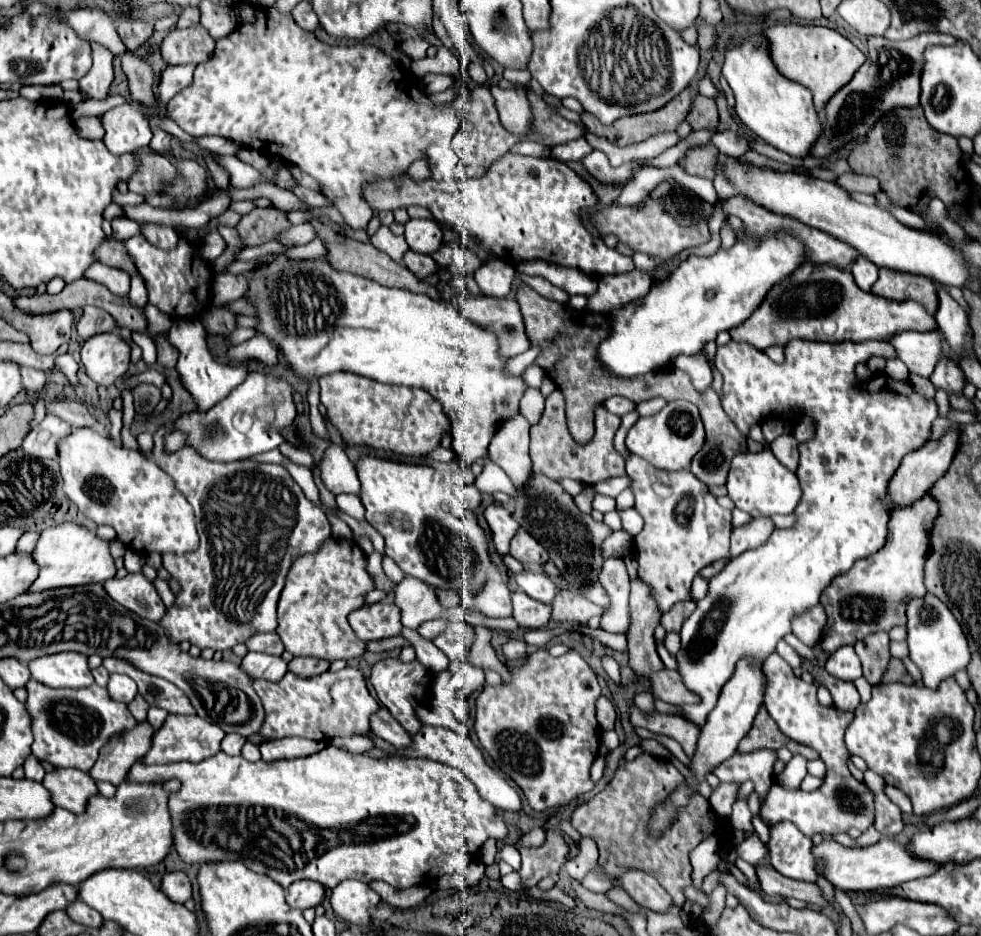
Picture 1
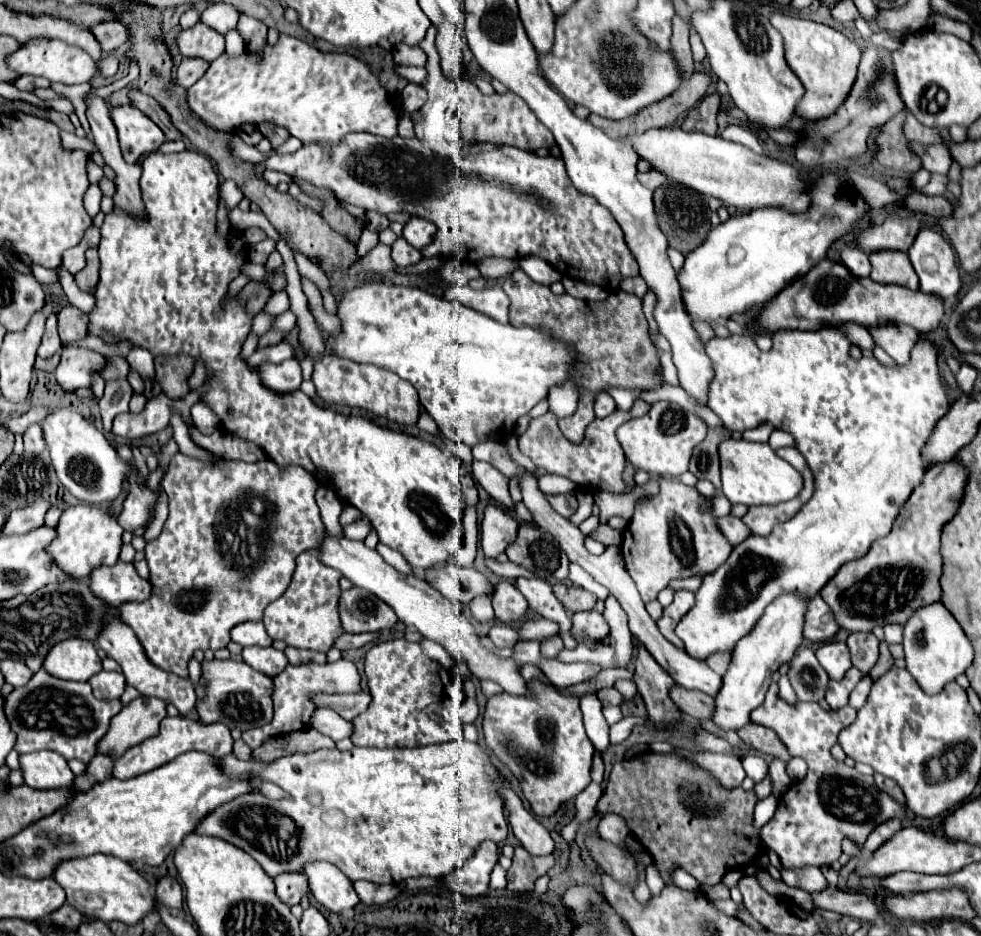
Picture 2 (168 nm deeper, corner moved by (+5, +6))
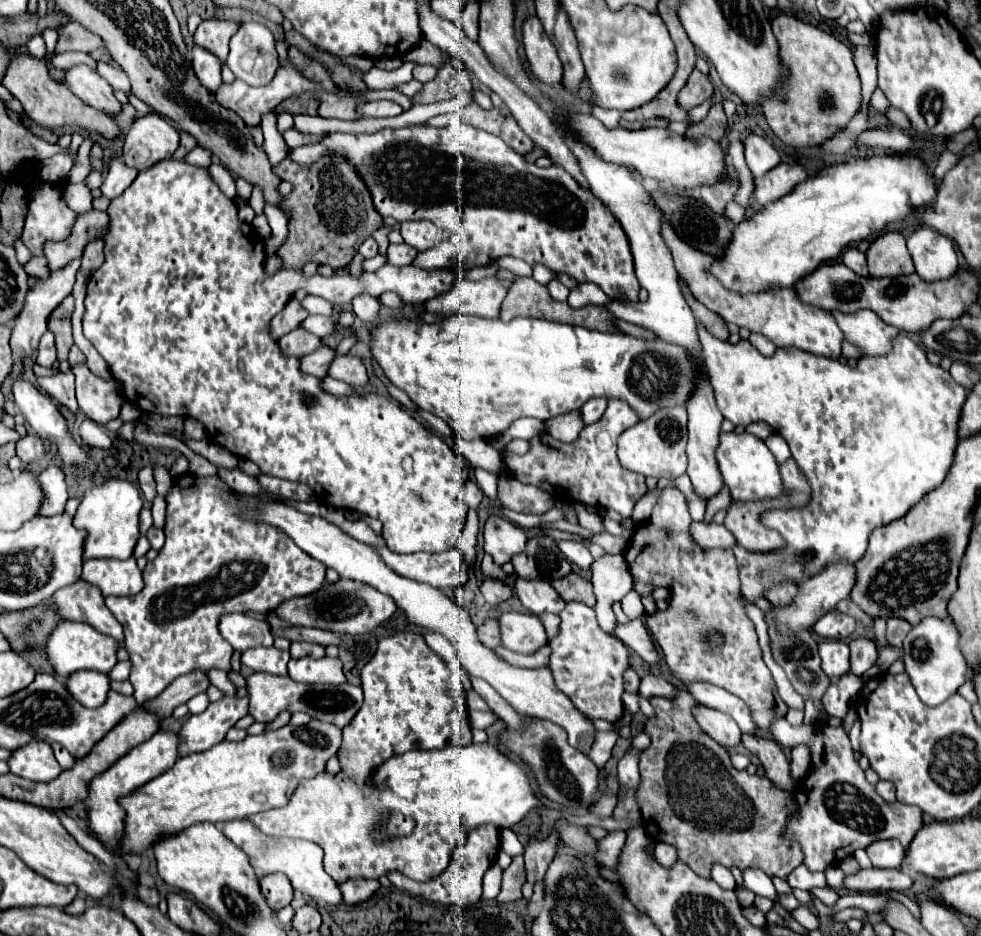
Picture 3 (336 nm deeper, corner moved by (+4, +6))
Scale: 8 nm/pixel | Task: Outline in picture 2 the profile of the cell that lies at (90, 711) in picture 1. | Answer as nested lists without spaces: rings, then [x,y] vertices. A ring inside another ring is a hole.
[[[45,669],[33,673],[25,687],[5,697],[5,715],[17,733],[15,749],[21,755],[49,749],[65,759],[79,759],[83,763],[93,759],[95,743],[105,735],[111,717],[117,715],[121,707],[119,701],[95,699],[89,683],[63,681],[49,675]]]

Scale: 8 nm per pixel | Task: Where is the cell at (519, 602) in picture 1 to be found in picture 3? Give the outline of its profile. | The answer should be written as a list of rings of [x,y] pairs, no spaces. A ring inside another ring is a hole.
[[[488,577],[480,583],[480,591],[490,605],[500,605],[502,601],[512,597],[512,589],[508,585],[504,585],[502,581],[496,581],[496,579],[488,579]]]

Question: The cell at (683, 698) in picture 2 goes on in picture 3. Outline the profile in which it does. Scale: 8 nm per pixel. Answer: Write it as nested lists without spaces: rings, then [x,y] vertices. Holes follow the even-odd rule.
[[[700,705],[698,711],[694,711],[694,717],[698,719],[698,725],[722,747],[736,747],[740,743],[742,731],[730,715]]]

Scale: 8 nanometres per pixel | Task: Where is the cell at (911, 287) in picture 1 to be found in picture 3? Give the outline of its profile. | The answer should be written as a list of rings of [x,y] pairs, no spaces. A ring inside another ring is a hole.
[[[898,231],[882,233],[868,249],[866,249],[868,269],[872,277],[894,277],[914,273],[914,263],[906,249],[906,239]]]

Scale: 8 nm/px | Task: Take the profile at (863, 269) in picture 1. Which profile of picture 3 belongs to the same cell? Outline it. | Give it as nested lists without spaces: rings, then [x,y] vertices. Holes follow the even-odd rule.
[[[850,247],[844,251],[842,255],[842,261],[846,267],[850,267],[854,273],[858,275],[868,275],[868,265],[866,265],[866,255],[862,251],[858,251],[856,247]]]

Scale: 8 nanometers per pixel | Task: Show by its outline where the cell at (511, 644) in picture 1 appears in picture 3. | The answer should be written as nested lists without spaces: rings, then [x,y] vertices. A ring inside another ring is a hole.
[[[486,619],[482,625],[478,625],[476,635],[484,647],[498,647],[500,645],[500,635],[498,635],[498,621],[496,619]]]

